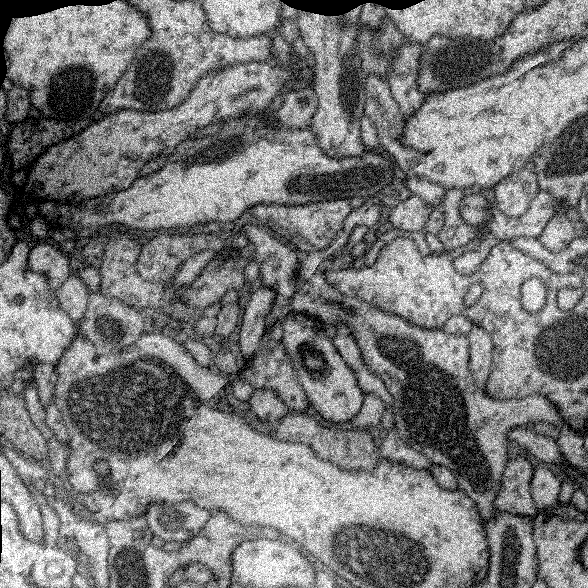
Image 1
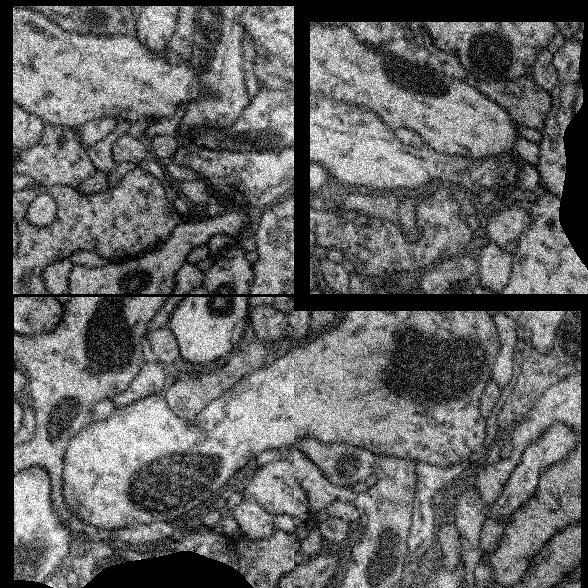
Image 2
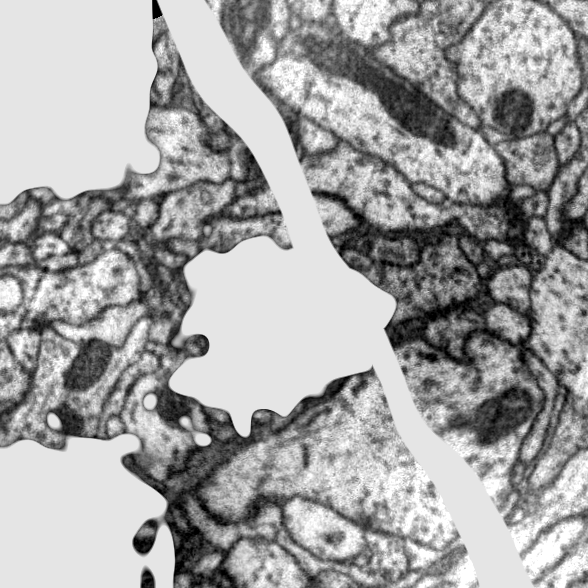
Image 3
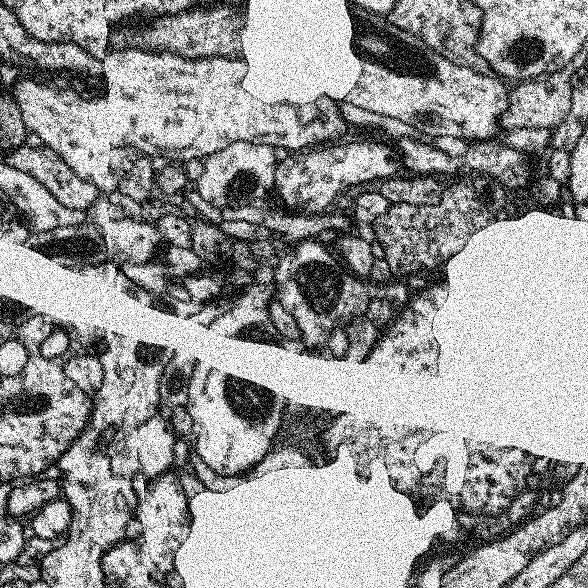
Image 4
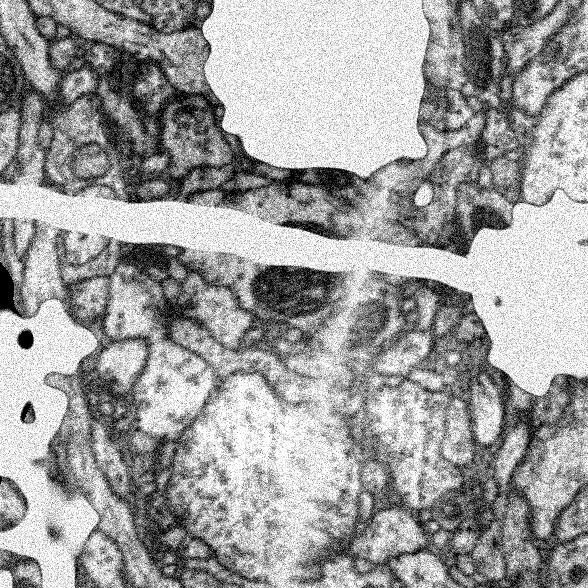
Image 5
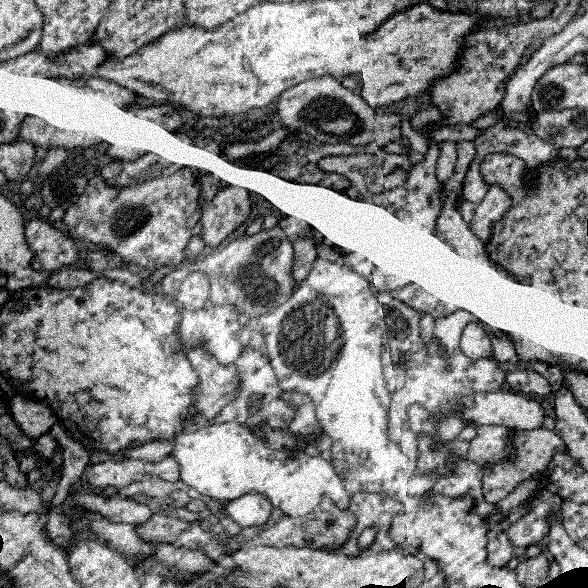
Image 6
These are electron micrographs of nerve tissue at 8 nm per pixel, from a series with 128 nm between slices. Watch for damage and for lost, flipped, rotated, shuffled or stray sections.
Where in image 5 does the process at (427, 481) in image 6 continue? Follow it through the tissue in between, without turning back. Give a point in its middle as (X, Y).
(156, 163)

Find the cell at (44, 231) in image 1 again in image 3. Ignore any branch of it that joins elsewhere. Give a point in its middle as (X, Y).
(537, 235)

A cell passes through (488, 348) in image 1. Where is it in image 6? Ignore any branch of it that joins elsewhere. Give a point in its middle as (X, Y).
(481, 217)

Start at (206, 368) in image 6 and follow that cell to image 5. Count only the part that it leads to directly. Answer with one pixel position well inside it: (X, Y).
(293, 389)

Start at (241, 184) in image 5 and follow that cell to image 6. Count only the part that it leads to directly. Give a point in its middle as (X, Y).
(440, 374)

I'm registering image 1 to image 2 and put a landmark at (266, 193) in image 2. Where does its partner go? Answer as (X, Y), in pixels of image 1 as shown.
(294, 238)

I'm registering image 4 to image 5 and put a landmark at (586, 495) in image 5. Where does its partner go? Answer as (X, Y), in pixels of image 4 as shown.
(452, 53)

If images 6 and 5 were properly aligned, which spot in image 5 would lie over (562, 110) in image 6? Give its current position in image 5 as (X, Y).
(509, 3)

